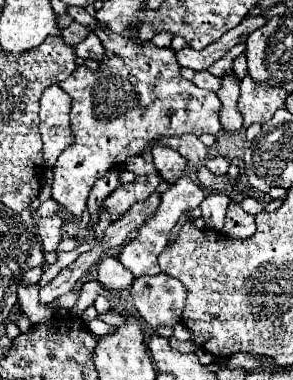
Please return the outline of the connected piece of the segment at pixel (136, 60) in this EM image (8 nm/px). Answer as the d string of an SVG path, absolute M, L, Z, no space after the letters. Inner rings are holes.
M98 29L96 35L106 45L106 59L100 63L100 67L96 71L86 71L82 67L80 71L74 71L68 79L60 83L60 87L72 97L70 121L72 121L74 143L66 151L62 151L62 155L54 163L52 199L64 205L66 211L70 211L74 217L80 217L82 211L86 209L86 197L92 185L112 167L122 165L132 155L138 155L150 139L164 135L184 135L184 133L216 135L222 129L218 119L220 99L216 97L216 93L200 89L194 81L186 81L180 75L174 50L168 47L159 48L151 41L144 42L142 47L136 47L132 45L130 39L104 29Z

